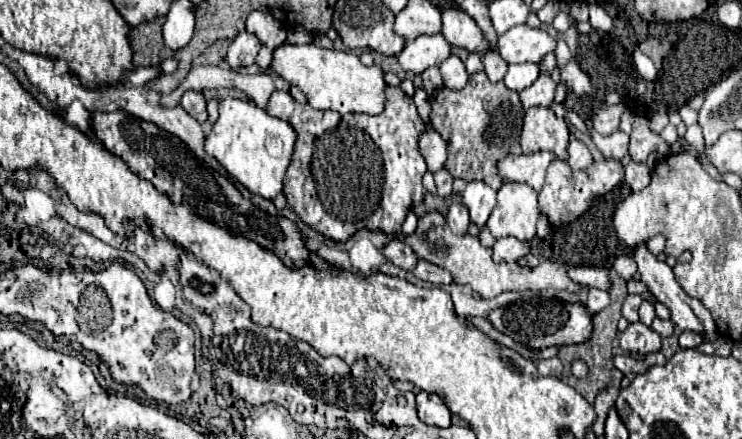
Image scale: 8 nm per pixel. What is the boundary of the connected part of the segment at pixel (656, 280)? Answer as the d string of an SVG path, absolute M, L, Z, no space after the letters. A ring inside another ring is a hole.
M640 243L638 247L636 247L636 253L634 253L634 261L636 261L636 265L638 265L638 273L640 273L640 281L642 283L646 283L646 287L654 293L654 297L656 297L656 301L660 301L660 303L664 303L668 309L670 309L670 313L672 313L672 321L682 329L682 331L694 331L694 333L704 333L706 335L706 339L708 341L716 341L716 337L718 337L718 329L716 329L716 325L714 325L714 319L712 319L712 315L710 315L710 311L698 301L698 299L694 299L694 297L688 297L682 289L680 289L680 285L678 285L678 281L674 279L674 273L672 273L672 267L668 265L668 263L664 263L664 261L658 261L648 249L646 249L646 245L644 243Z

